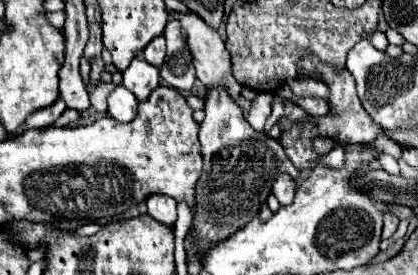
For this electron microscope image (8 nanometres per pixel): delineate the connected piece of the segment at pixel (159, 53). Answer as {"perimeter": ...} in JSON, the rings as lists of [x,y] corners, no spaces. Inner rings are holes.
{"perimeter":[[[163,35],[155,37],[155,39],[145,47],[143,55],[145,55],[145,59],[147,59],[151,65],[161,67],[163,59],[165,59],[165,37],[163,37]]]}

